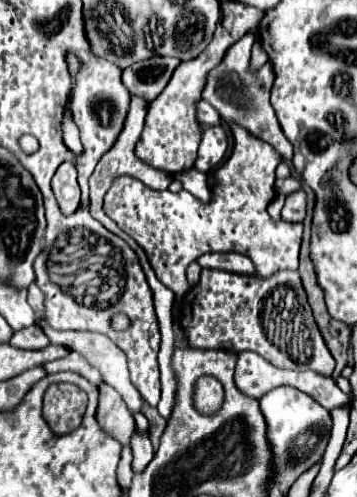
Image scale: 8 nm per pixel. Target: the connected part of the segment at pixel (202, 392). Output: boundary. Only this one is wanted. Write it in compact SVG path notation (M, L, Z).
M212 376L200 377L194 387L193 399L199 412L205 415L216 413L224 401L222 384Z

